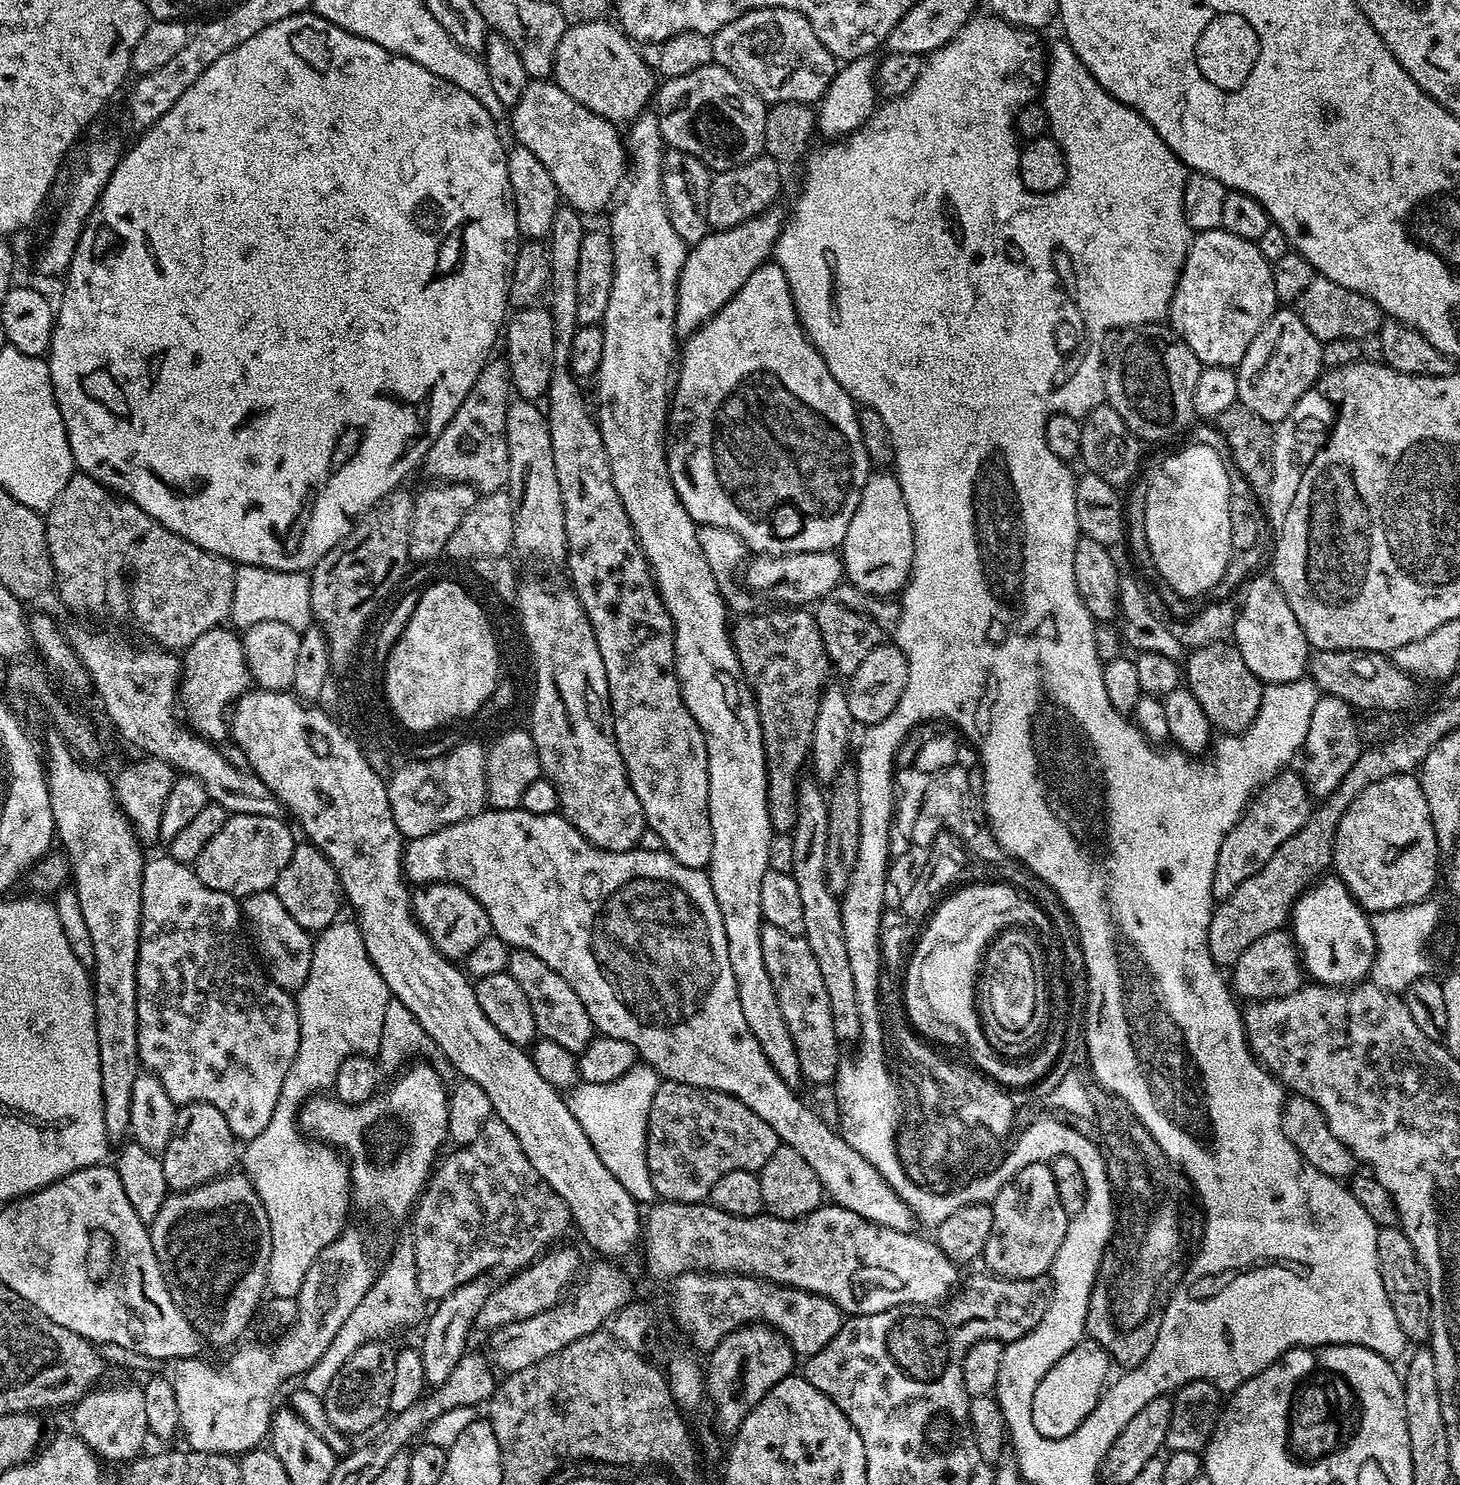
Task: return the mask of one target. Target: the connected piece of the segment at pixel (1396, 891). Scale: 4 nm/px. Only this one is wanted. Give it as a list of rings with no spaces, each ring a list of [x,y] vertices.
[[[1399,772],[1393,776],[1383,776],[1378,782],[1366,786],[1366,790],[1362,790],[1362,794],[1358,794],[1352,799],[1346,814],[1342,814],[1342,818],[1338,822],[1338,830],[1336,831],[1334,846],[1332,847],[1332,868],[1335,875],[1339,876],[1340,881],[1352,891],[1353,898],[1360,903],[1361,908],[1372,914],[1394,910],[1398,907],[1409,907],[1414,903],[1421,903],[1429,899],[1433,895],[1431,892],[1436,888],[1436,875],[1439,877],[1442,872],[1440,859],[1442,859],[1442,853],[1438,846],[1438,838],[1434,834],[1434,825],[1430,823],[1430,809],[1426,807],[1426,794],[1422,794],[1422,786],[1419,779],[1415,775],[1406,772]]]

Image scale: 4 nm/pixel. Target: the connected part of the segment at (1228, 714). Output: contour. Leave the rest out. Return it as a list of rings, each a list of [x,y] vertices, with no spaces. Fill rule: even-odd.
[[[1216,641],[1201,648],[1191,649],[1183,661],[1182,672],[1186,677],[1186,686],[1194,694],[1194,698],[1198,698],[1202,710],[1206,710],[1206,718],[1212,723],[1213,729],[1224,734],[1235,734],[1244,732],[1250,726],[1250,722],[1254,722],[1262,706],[1265,685],[1252,673],[1250,666],[1242,662],[1242,654],[1236,649],[1235,643]]]

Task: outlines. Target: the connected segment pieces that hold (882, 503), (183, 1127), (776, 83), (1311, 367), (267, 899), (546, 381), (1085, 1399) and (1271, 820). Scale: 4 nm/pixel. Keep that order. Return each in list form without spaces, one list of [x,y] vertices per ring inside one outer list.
[[[873,471],[869,475],[858,510],[854,510],[850,526],[846,526],[842,559],[847,583],[858,590],[885,598],[903,593],[905,584],[912,576],[914,526],[906,498],[902,498],[902,486],[891,471]]]
[[[206,1102],[183,1105],[176,1113],[174,1134],[162,1153],[161,1166],[169,1189],[172,1192],[189,1192],[192,1188],[227,1176],[238,1164],[236,1147],[236,1135],[230,1130],[226,1118],[222,1118],[222,1110],[214,1110],[214,1106]]]
[[[759,8],[742,14],[712,36],[713,61],[747,84],[769,105],[802,102],[815,105],[824,99],[838,71],[835,56],[818,42],[818,34],[802,14],[785,8]]]
[[[1277,310],[1262,326],[1262,330],[1250,342],[1250,350],[1235,369],[1237,376],[1237,401],[1250,406],[1254,414],[1266,418],[1273,426],[1287,420],[1290,410],[1306,394],[1315,388],[1324,368],[1322,341],[1314,338],[1295,310]]]
[[[259,891],[243,897],[240,905],[247,935],[254,945],[255,955],[264,971],[279,988],[296,994],[306,982],[307,974],[310,972],[313,933],[303,929],[298,922],[294,922],[294,918],[290,916],[273,891]]]
[[[535,304],[517,309],[509,317],[504,330],[504,356],[508,362],[513,391],[519,399],[533,402],[539,401],[538,398],[543,399],[548,393],[556,345],[551,311],[547,307],[540,307],[541,305]]]
[[[1085,1338],[1071,1347],[1035,1387],[1031,1398],[1031,1417],[1038,1434],[1042,1434],[1047,1440],[1057,1440],[1073,1433],[1097,1405],[1111,1368],[1108,1355],[1093,1340]]]
[[[1285,770],[1279,772],[1269,784],[1264,785],[1252,797],[1246,811],[1240,815],[1240,820],[1228,831],[1222,846],[1218,850],[1218,862],[1214,866],[1212,879],[1212,899],[1219,902],[1228,900],[1246,878],[1258,874],[1270,858],[1274,858],[1274,850],[1286,842],[1306,822],[1314,807],[1313,797],[1310,795],[1299,771]]]

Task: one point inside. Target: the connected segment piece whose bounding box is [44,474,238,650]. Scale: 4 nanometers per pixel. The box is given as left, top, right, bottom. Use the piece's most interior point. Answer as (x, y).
(109, 556)

